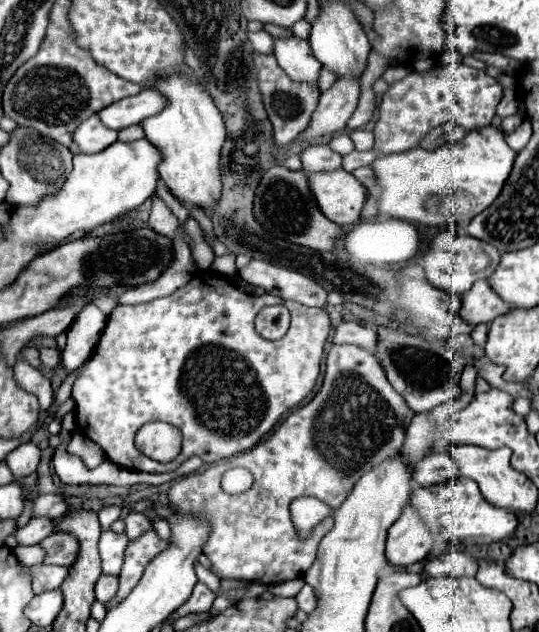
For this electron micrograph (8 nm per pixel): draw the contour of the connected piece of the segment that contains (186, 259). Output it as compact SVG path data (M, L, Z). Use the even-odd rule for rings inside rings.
M176 238L174 246L178 246L178 248L174 248L174 262L168 266L168 270L162 272L156 282L124 290L120 294L120 304L150 302L150 300L162 298L162 296L170 296L174 290L186 286L186 282L194 276L198 266L190 254L188 244L184 244L182 238Z

